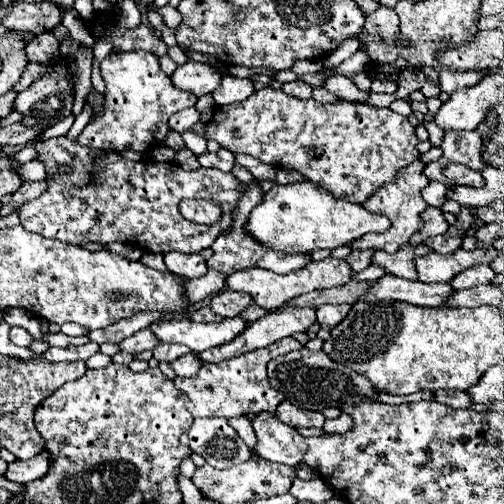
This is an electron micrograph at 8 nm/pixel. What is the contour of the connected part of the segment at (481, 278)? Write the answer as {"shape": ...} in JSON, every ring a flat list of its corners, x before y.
{"shape":[[472,266,464,272,460,272,454,280,452,280,452,286,456,290,466,290,466,288,472,288,472,286,478,286,478,284,490,284,494,282,496,274,490,266]]}

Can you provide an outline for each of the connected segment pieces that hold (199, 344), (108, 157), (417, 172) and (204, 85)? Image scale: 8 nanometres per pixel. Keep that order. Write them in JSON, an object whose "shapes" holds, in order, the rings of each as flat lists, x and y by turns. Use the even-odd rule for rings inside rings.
{"shapes":[[[176,318,176,320,158,320,150,324,150,330,160,338,160,342,184,344,192,352,204,352,216,346,222,346,242,334,248,326,244,318,222,320,214,324,198,324,194,320]],[[66,136,42,140,36,144,38,158,44,160,46,172,52,172,56,178,48,186,48,192,44,192,40,198,20,206,18,216,20,224,30,230,38,232,46,238,68,242,68,244,86,244,86,242,98,242,98,244,108,244,108,242,124,242,124,244,134,244,146,252,200,252,204,248,210,248,212,242,220,232,224,232,232,224,232,210,238,202,238,196,244,190,244,184,234,178,232,174,226,174,216,168,198,168,198,170,184,170,174,162,152,162,152,160,140,160,132,162,122,158,118,152,100,152,96,148,84,148,78,142,68,140],[56,164,70,164,72,174,64,176,56,170],[186,198,208,198,216,200,222,208,222,218,214,224,196,224,186,220,180,214,180,202]],[[420,160,412,162,408,168,400,170,392,182,382,184,382,186,380,186,380,192,372,194,372,196,364,202,364,208,366,208,366,210,388,216,390,222,392,222,392,226,390,226,390,230,384,232,384,234,362,236,360,240,356,240,356,244,352,244,352,248,374,248,374,250,396,252,400,246,404,246,404,244,410,240,410,236,414,236,416,232,420,232,420,228,424,226,420,214,428,208,428,204,426,204,424,198,420,196,422,188,428,186,428,180,426,180,426,176,422,174,422,170,424,170,424,164,422,164]],[[188,60,186,64,178,66,178,70,172,76,176,88,192,92,196,96,212,92,220,84,220,80,222,74,214,66,206,62,194,62,194,60]]]}

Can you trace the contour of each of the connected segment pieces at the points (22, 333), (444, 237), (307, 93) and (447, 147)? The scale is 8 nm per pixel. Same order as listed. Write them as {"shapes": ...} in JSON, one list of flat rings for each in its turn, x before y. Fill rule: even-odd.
{"shapes":[[[12,328,10,330,10,340,16,344,16,346,30,346,34,342,34,338,24,330,24,328]],[[440,234,440,236,434,236,432,240,426,240,426,244,428,244,434,252,450,254,450,252,454,252,454,250,460,248,462,238,460,238,460,236,450,236,450,234]],[[300,80,296,82,288,82,282,86,282,90,288,94,288,96,294,96,294,98,302,98,302,100,308,100,312,98,312,88]],[[446,132,442,140,442,152,450,162,462,164,470,170,482,172,486,162,482,160,482,138,474,132]]]}

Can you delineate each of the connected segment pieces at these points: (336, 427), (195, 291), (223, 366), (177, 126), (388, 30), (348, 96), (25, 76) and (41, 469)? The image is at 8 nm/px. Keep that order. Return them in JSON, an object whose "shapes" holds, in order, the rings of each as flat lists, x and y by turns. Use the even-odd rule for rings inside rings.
{"shapes":[[[342,412,338,418,328,420,328,422,324,424,324,428,330,428,330,432,336,432,336,434,346,434,348,430,352,430,352,426,354,426,354,420,352,420,352,416,346,414,346,412]],[[208,272,206,276,198,278,198,280,188,280,188,296,192,296,192,300,206,300,208,296,218,294,224,288,224,276,218,276,214,272]],[[284,338,280,342,274,342,266,348,260,350,252,350,244,356,238,358,230,358,230,360,222,360,216,364,204,364,200,368,200,372,192,378,176,378,174,384,176,388,180,388,188,398,188,412,194,418,204,418,204,416,220,416,220,418,238,418,238,416,248,416,248,414,256,414,262,410,274,412,276,406,284,400,284,396,280,392,274,392,274,388,268,382,268,362,276,356,288,354,292,350,300,350,302,344,296,342,294,338]],[[196,106,184,108,184,110,174,112,174,114,170,116,170,130,186,132,186,130,190,130,198,120,200,120,200,112,196,110]],[[378,6,378,10,366,14,364,28,372,34,384,36,384,40,388,40,388,42,394,42,396,32,398,32,398,16,396,16,394,8]],[[332,76,332,78,328,78,328,84,324,84,324,86,330,88,330,92,334,92,340,100,348,100,348,102,366,102,370,96,370,92,362,92,346,76]],[[28,62,28,66,24,68,24,72,22,72,22,76,20,76,20,80,14,84,14,90,16,92,22,92,22,90,26,90,36,78,40,78,42,74,46,72,46,66,44,64,38,64,38,62]],[[46,452,30,458,30,460,16,460,12,464,8,464,8,472,6,472,6,478,12,480,12,482,32,482,32,480,38,480,42,478,50,468,50,458]]]}

